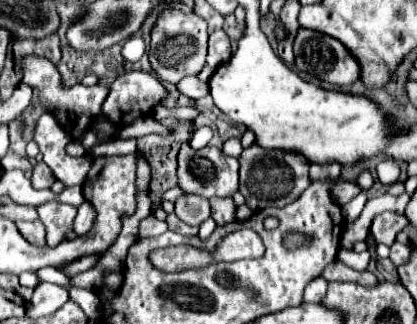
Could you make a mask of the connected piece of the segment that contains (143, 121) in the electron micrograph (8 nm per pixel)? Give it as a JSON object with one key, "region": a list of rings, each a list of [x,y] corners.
{"region":[[[143,116],[143,118],[137,118],[137,120],[134,120],[134,122],[129,126],[121,128],[121,130],[118,132],[118,138],[137,139],[139,136],[144,136],[151,133],[167,135],[170,133],[170,130],[155,120],[153,117]]]}

